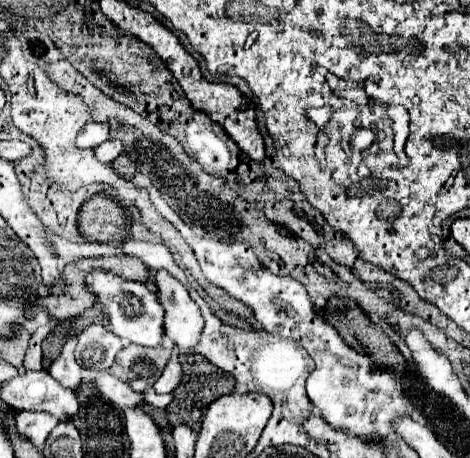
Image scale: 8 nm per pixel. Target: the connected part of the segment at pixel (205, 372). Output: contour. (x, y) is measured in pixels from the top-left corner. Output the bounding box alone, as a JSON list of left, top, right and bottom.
[166,354,234,432]

